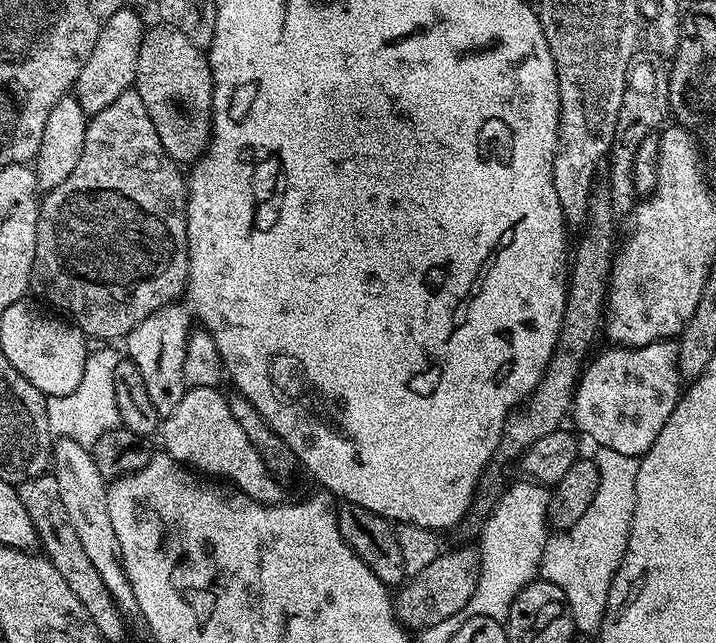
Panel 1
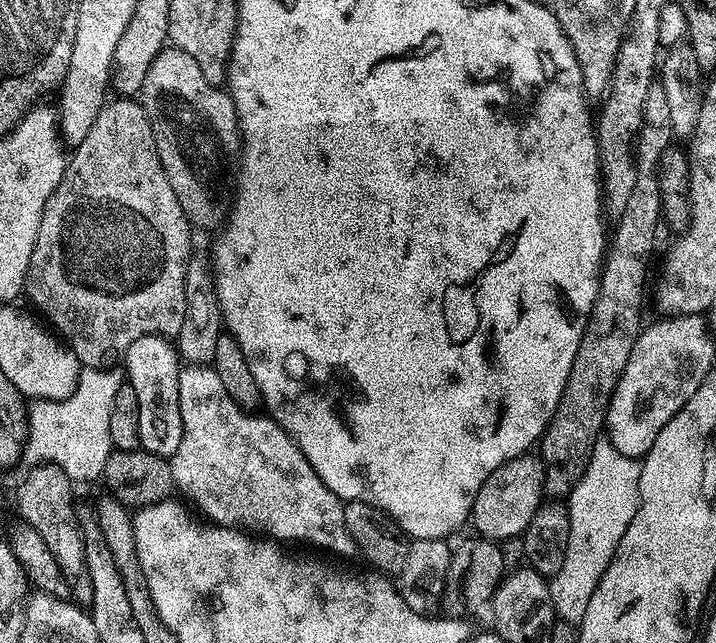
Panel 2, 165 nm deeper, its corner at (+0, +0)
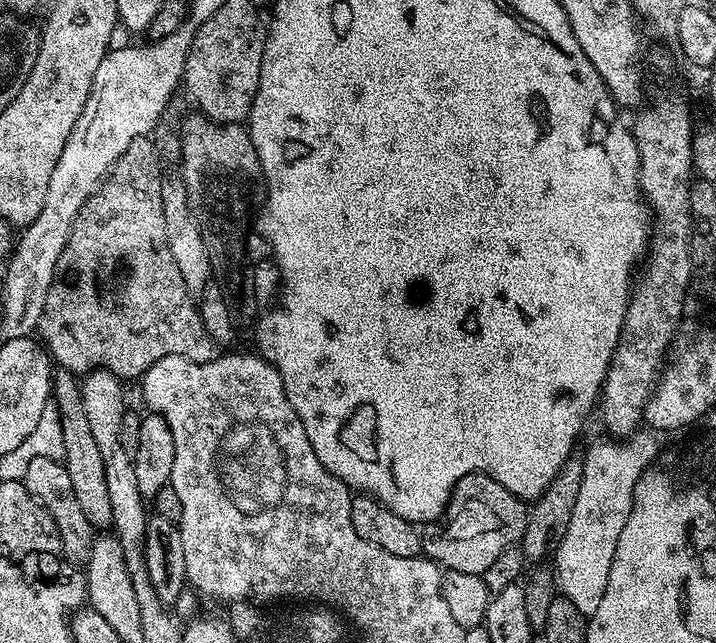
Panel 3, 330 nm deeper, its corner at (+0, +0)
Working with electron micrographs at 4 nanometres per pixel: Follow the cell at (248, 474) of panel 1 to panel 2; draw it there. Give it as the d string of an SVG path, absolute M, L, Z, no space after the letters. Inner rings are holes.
M203 364L181 367L178 402L182 410L182 434L176 441L176 453L170 458L173 482L175 491L201 517L222 528L259 534L276 542L305 540L316 548L325 548L340 556L357 555L357 546L344 521L345 501L335 496L330 486L314 474L314 466L306 462L300 447L271 416L255 416L255 411L245 410L226 392L226 386L222 386L222 378L218 378L216 371Z

